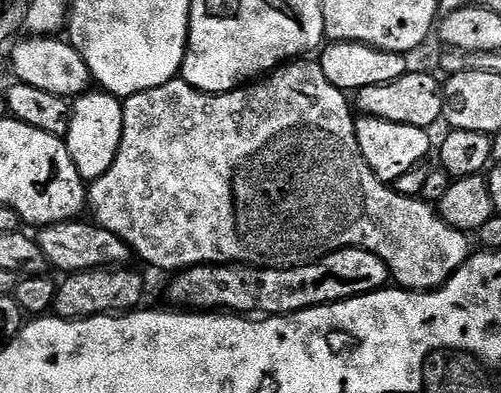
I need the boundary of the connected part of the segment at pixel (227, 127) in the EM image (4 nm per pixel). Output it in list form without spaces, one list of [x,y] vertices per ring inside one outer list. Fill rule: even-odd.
[[[304,57],[285,63],[258,81],[248,82],[236,91],[226,91],[220,95],[198,91],[196,87],[189,86],[182,77],[176,77],[157,89],[138,91],[135,95],[126,96],[122,104],[121,149],[117,149],[117,161],[113,161],[109,173],[90,180],[87,192],[89,211],[90,214],[95,214],[93,219],[98,226],[109,229],[109,233],[117,233],[117,237],[121,237],[121,241],[125,241],[125,245],[129,245],[138,258],[140,255],[149,266],[156,267],[159,271],[178,273],[188,267],[206,267],[217,263],[250,263],[252,267],[300,267],[334,251],[361,244],[367,251],[381,257],[390,278],[394,282],[396,279],[400,288],[409,291],[433,291],[436,287],[448,283],[451,276],[463,267],[472,254],[473,248],[467,244],[468,236],[449,226],[432,204],[425,202],[422,197],[399,195],[394,186],[376,177],[357,145],[356,116],[348,96],[341,89],[337,89],[337,85],[333,85],[329,77],[325,77],[317,61]]]

